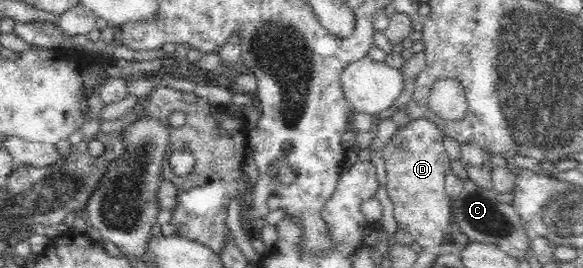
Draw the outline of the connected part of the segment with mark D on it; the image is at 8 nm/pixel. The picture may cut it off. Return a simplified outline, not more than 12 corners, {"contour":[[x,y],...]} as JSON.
{"contour":[[425,117],[381,151],[397,227],[424,250],[452,223],[450,158]]}

